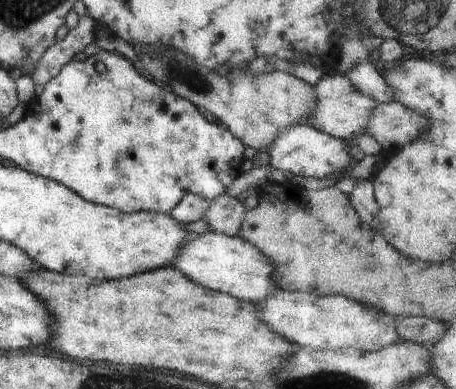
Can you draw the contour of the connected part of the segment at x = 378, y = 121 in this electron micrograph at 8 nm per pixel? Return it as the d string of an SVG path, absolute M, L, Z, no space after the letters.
M394 101L389 104L378 103L369 112L365 132L381 145L382 152L389 154L406 147L429 126L429 117Z

